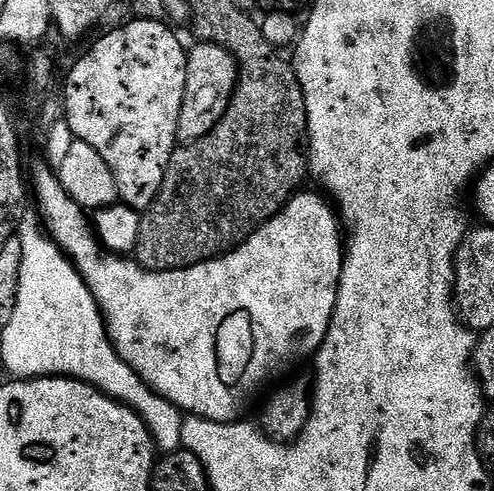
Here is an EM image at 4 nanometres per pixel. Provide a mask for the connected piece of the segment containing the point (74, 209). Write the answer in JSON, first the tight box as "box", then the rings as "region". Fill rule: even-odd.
{"box":[31,161,343,423],"region":[[[45,161],[40,163],[34,169],[33,175],[31,171],[31,195],[32,198],[33,195],[37,198],[37,206],[35,207],[39,212],[44,230],[50,239],[60,247],[62,254],[76,267],[83,281],[94,295],[102,317],[105,319],[108,339],[113,343],[118,356],[139,375],[155,394],[161,395],[167,402],[177,407],[180,412],[189,417],[206,419],[216,423],[236,423],[244,416],[241,414],[244,413],[249,398],[260,387],[267,386],[272,379],[279,378],[284,371],[291,370],[296,363],[303,362],[308,355],[309,358],[316,356],[317,350],[323,345],[323,341],[327,337],[327,329],[331,325],[333,311],[337,307],[337,290],[341,280],[341,261],[343,258],[343,224],[334,204],[324,194],[318,193],[316,195],[315,192],[308,191],[308,189],[302,190],[290,199],[288,205],[278,215],[271,217],[271,221],[267,221],[258,231],[251,233],[251,237],[244,239],[236,249],[228,251],[227,254],[219,256],[218,259],[212,259],[206,263],[200,263],[194,267],[179,269],[178,271],[148,271],[147,268],[142,267],[132,258],[107,253],[105,248],[101,246],[94,224],[85,208],[79,206],[69,196],[67,189],[63,189],[56,170]]]}

